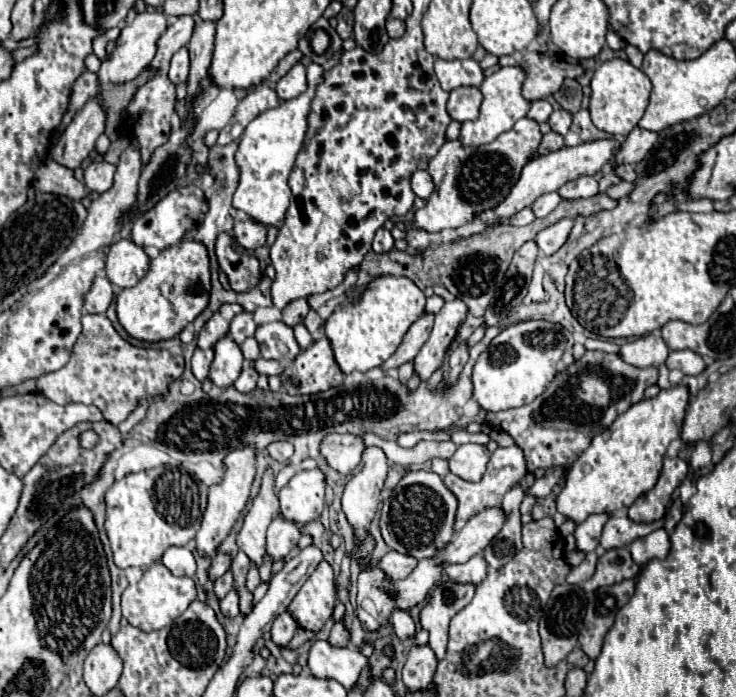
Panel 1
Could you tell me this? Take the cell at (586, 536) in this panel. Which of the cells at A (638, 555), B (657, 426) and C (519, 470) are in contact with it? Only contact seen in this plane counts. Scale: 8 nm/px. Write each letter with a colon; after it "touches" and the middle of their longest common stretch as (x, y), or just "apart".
A: apart
B: touches (594, 513)
C: apart

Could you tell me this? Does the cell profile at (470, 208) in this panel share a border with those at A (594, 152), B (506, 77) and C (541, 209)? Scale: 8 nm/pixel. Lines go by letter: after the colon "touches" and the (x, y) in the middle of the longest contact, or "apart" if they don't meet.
A: touches (508, 191)
B: touches (490, 141)
C: apart

